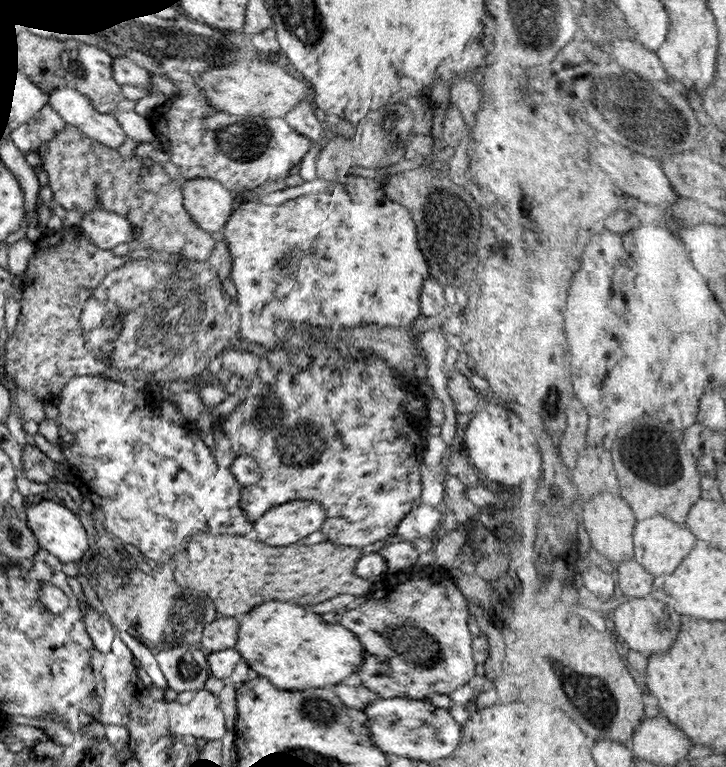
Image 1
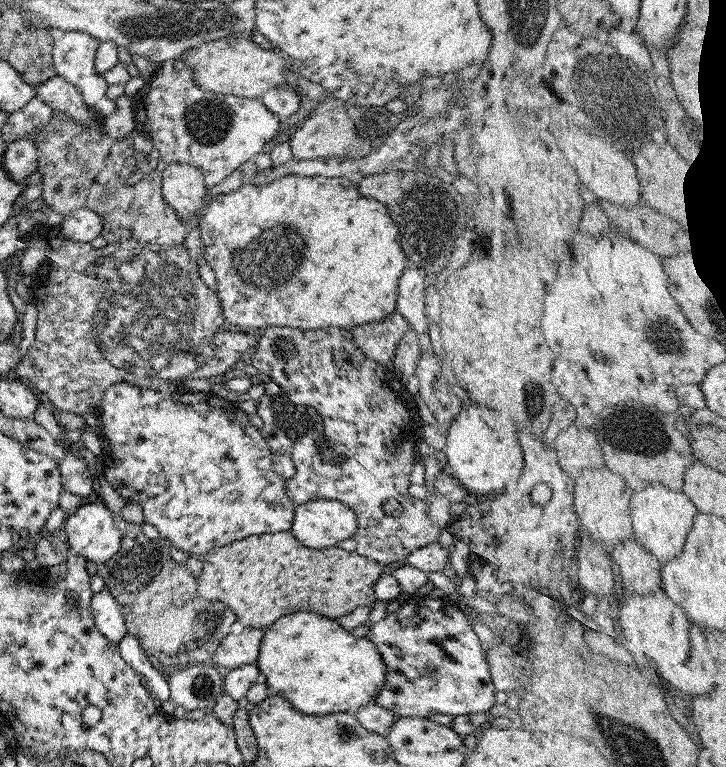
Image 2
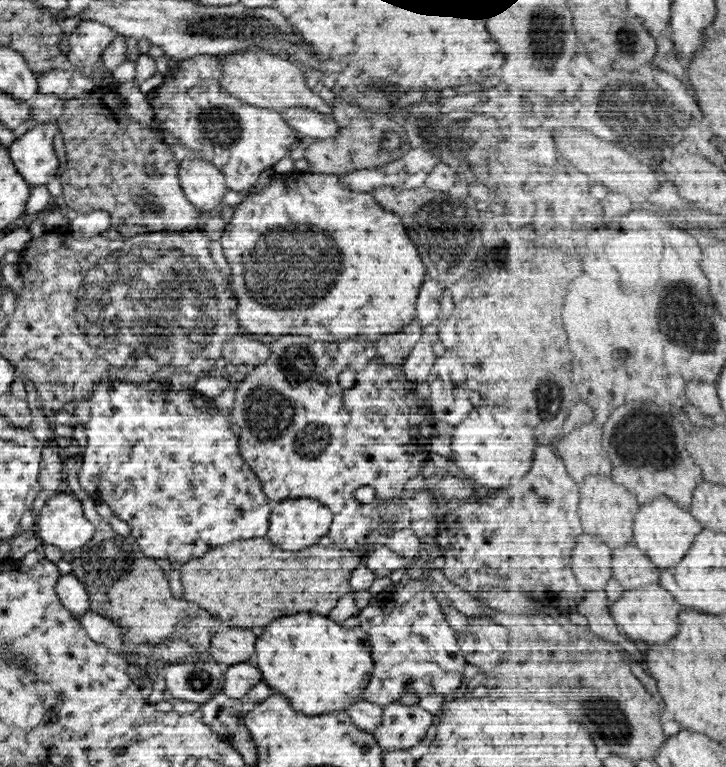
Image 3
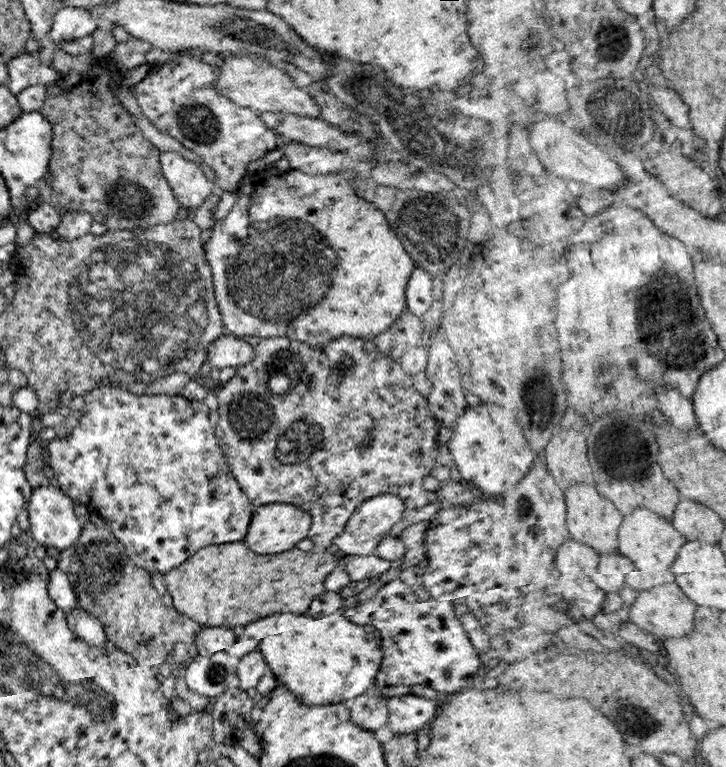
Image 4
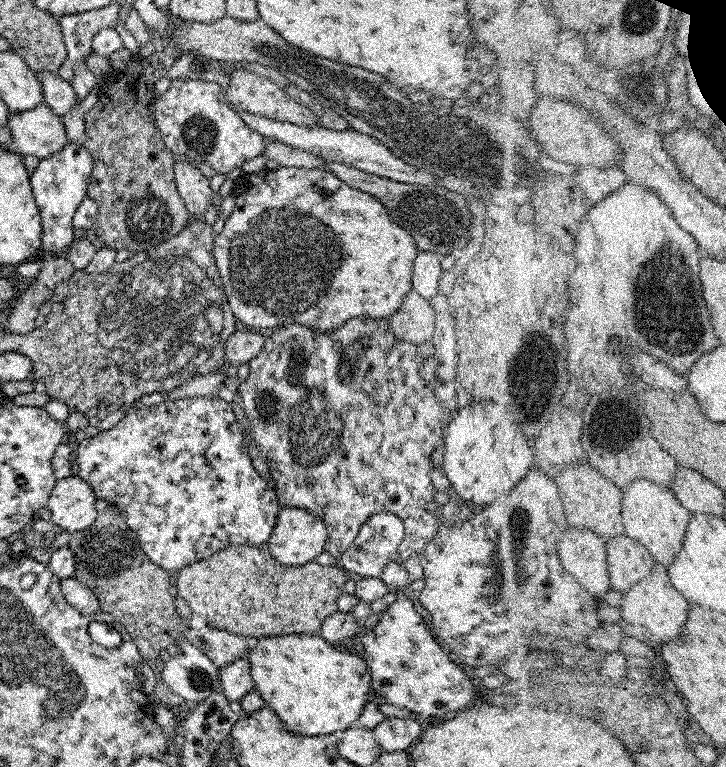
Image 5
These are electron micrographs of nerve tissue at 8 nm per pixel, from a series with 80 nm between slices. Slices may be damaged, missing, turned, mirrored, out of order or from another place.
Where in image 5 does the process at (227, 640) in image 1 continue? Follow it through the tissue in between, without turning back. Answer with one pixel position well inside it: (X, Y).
(221, 647)

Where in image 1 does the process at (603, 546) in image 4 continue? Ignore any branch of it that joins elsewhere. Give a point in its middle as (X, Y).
(610, 523)

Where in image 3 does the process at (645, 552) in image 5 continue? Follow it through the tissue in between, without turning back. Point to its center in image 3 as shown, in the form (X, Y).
(633, 568)

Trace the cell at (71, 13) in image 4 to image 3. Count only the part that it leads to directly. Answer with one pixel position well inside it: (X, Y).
(88, 39)

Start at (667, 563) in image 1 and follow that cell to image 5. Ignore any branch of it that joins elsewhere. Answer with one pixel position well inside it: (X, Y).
(654, 515)

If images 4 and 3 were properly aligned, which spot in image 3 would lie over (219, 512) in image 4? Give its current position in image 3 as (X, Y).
(241, 508)

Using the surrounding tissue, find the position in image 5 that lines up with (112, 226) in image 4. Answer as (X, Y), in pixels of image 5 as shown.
(136, 248)

